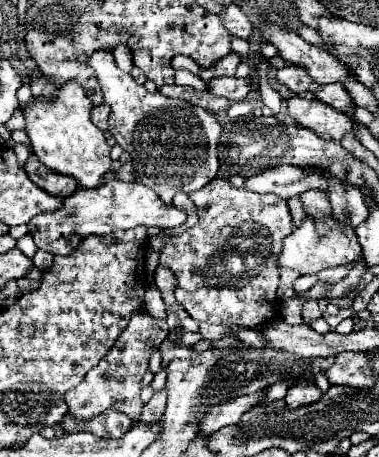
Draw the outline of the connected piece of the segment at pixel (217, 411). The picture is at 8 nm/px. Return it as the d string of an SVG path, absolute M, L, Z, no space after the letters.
M259 389L257 393L249 393L245 397L231 397L221 401L221 405L213 405L213 409L209 409L209 413L205 413L205 417L201 419L201 425L197 425L201 429L201 435L213 435L217 429L235 425L245 411L265 399L265 393L267 389Z

